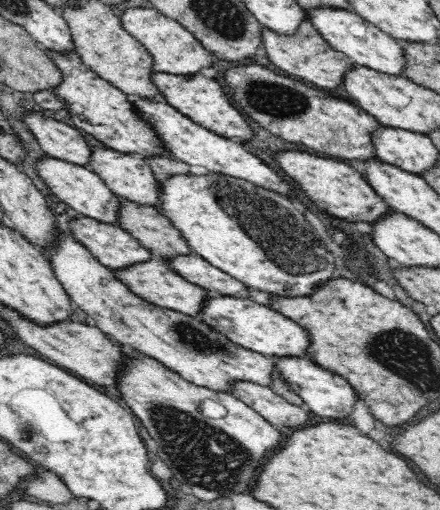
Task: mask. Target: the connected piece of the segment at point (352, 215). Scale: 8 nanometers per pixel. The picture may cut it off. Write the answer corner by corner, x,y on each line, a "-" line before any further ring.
281,151
274,156
276,164
287,178
291,178
294,188
299,188
311,204
324,210
330,216
346,219
349,222
376,221
388,213
391,207
385,205
364,175
350,167
348,162
319,157
306,152

